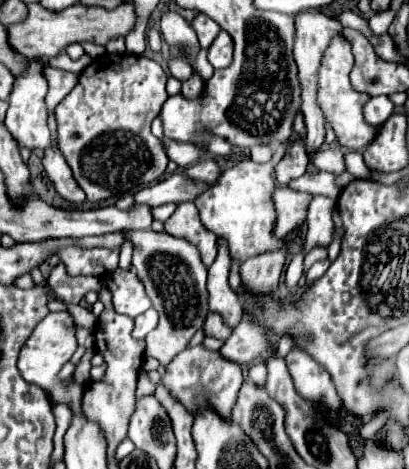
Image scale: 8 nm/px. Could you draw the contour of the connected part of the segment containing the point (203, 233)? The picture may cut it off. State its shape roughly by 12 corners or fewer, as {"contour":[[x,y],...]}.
{"contour":[[183,202],[165,232],[193,244],[205,266],[215,260],[215,234],[193,202]]}

